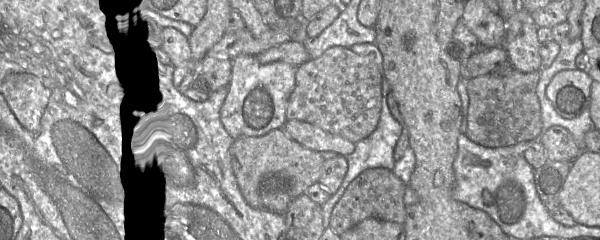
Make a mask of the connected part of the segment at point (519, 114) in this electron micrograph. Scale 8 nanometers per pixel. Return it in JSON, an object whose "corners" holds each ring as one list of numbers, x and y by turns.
{"corners":[[514,69,502,77,485,75,469,80,465,132,468,139,487,148,508,147,520,142,539,140,543,133,541,105,536,91,540,72,541,70,526,73]]}

